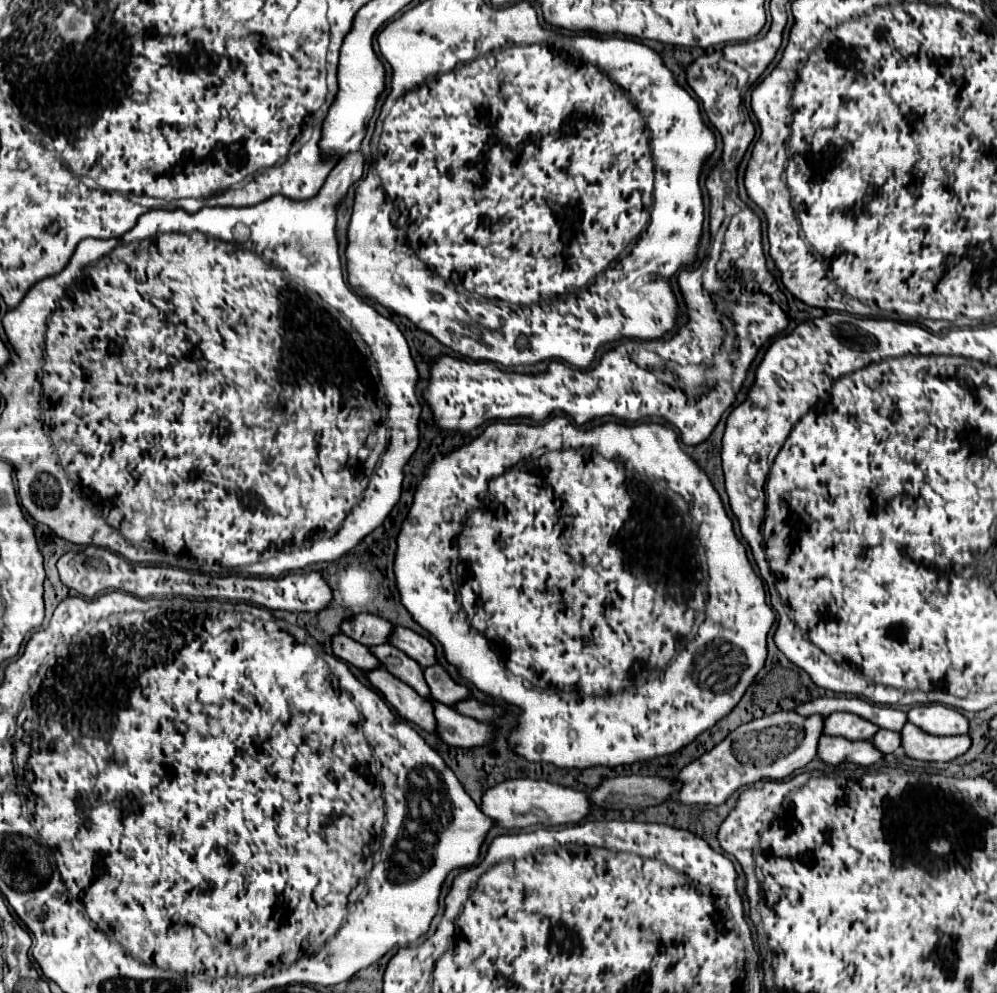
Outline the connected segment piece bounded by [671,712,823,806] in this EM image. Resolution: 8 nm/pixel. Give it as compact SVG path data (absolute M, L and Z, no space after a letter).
M777 712L771 716L763 716L757 720L751 720L747 724L741 724L737 730L733 730L721 744L717 744L711 752L705 752L701 758L685 766L679 776L675 778L681 782L681 790L677 790L671 800L683 806L691 804L713 804L721 806L727 802L729 796L733 796L741 786L753 786L761 780L783 780L789 774L793 774L797 768L807 766L815 754L817 754L817 740L821 736L821 716L809 716L801 718L799 714L793 712Z

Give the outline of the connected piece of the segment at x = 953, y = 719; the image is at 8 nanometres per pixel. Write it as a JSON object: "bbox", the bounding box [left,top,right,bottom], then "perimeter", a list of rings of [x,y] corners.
{"bbox":[907,704,969,736],"perimeter":[[[943,704],[915,706],[907,712],[907,722],[933,736],[957,736],[969,732],[967,718],[955,708]]]}

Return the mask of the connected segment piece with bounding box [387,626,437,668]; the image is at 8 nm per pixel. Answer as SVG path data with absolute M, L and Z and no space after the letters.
M393 626L393 632L389 634L387 640L389 640L391 646L403 650L409 658L417 660L423 668L425 668L425 666L431 666L431 664L437 664L433 644L431 644L425 636L413 632L413 630L409 630L409 628Z

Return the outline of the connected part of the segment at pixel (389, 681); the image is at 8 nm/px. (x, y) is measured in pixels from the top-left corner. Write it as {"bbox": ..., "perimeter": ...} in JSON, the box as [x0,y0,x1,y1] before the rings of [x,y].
{"bbox":[365,668,435,732],"perimeter":[[[373,668],[365,672],[367,680],[385,696],[385,700],[399,712],[401,718],[415,722],[427,732],[435,732],[435,716],[433,706],[427,698],[421,698],[413,688],[409,688],[405,682],[397,680],[387,670]]]}

